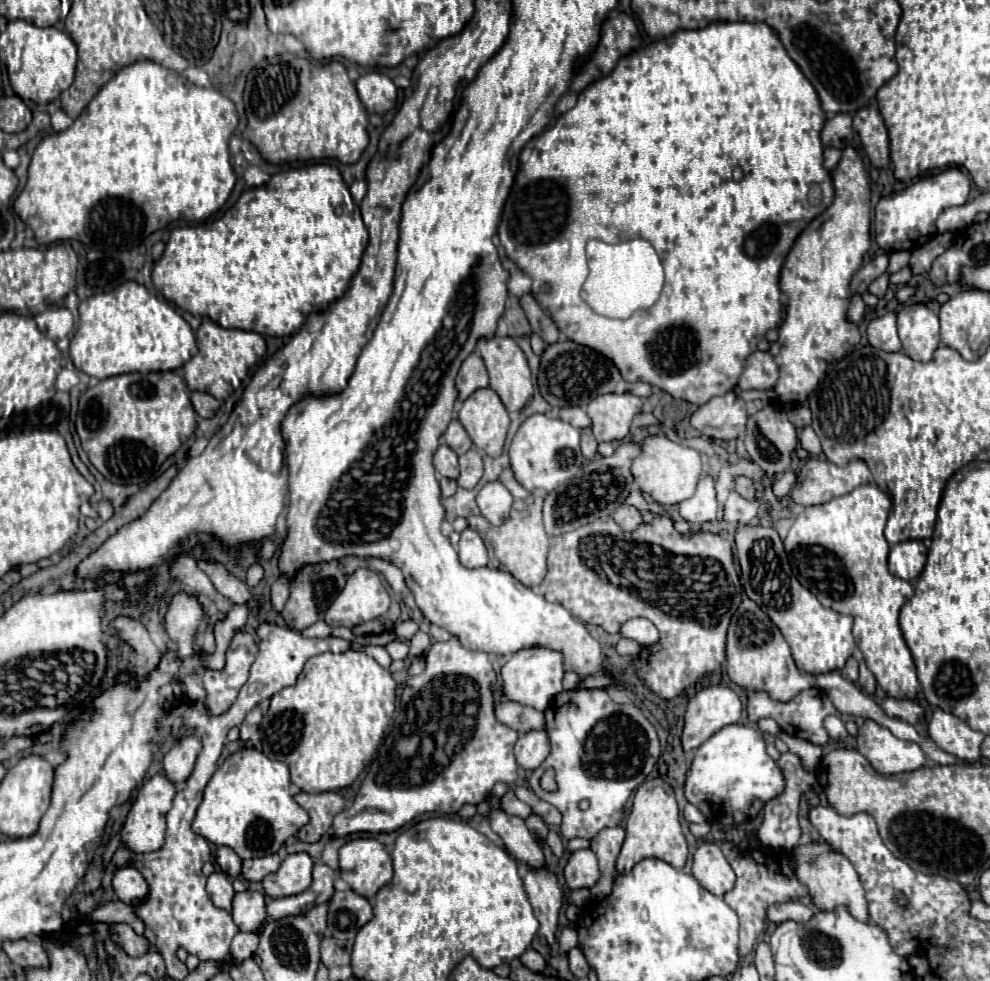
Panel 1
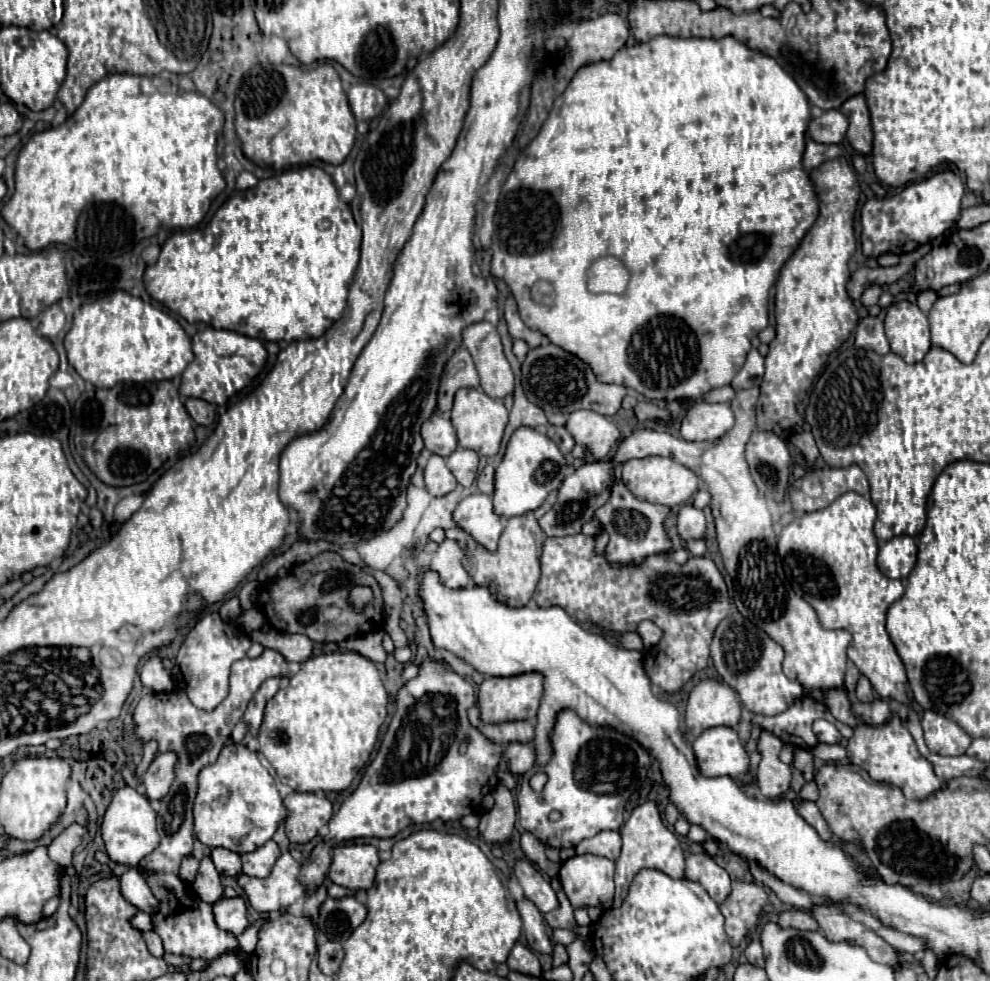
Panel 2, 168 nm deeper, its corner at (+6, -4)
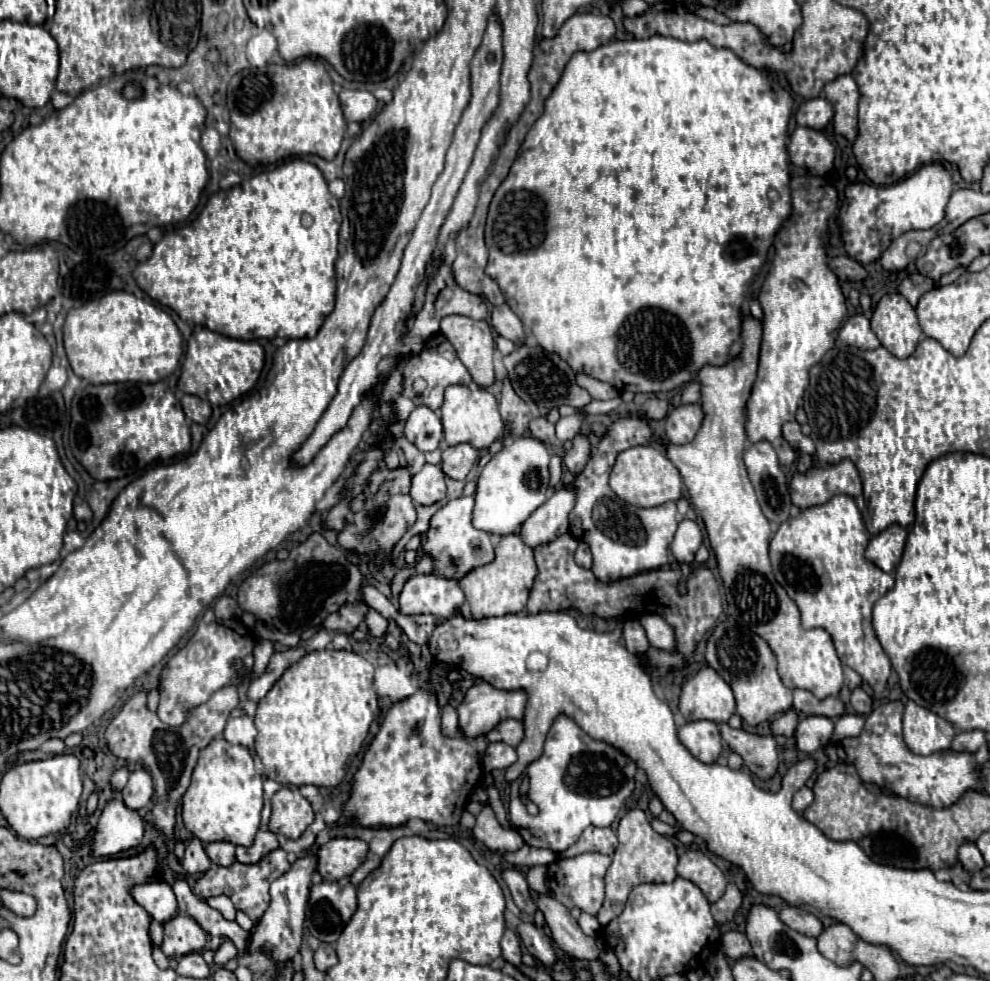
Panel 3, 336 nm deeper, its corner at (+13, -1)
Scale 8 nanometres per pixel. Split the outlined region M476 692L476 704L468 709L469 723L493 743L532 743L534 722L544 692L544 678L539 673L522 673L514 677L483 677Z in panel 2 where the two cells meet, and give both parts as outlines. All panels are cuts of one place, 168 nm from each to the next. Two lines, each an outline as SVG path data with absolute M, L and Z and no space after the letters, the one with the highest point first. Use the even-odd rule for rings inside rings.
M522 673L514 677L483 677L476 692L476 704L479 707L483 723L499 724L507 721L535 721L537 710L544 692L544 678L539 673Z
M477 704L468 709L469 723L478 731L488 737L493 743L532 743L535 735L535 721L507 721L505 723L491 724L483 723L480 718L480 711Z

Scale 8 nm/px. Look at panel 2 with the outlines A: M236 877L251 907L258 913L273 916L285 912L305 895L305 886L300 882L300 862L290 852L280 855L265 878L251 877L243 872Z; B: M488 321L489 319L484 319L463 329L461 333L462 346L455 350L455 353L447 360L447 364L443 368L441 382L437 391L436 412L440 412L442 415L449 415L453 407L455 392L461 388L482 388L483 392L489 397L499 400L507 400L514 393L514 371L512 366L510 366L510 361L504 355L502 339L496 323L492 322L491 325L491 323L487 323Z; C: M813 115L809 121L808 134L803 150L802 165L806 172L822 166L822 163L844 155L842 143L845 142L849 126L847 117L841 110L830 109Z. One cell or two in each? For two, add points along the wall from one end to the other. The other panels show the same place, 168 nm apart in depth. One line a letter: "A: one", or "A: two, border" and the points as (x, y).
A: one
B: two, border (462, 346), (469, 353), (473, 361), (480, 387)
C: two, border (807, 137), (817, 142), (838, 143), (840, 145)

